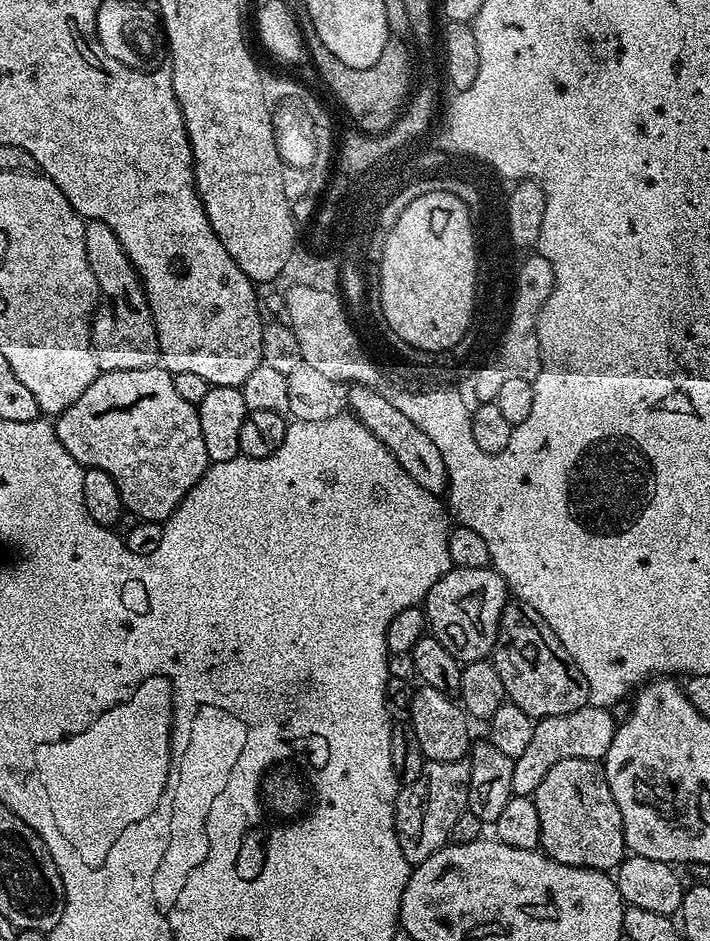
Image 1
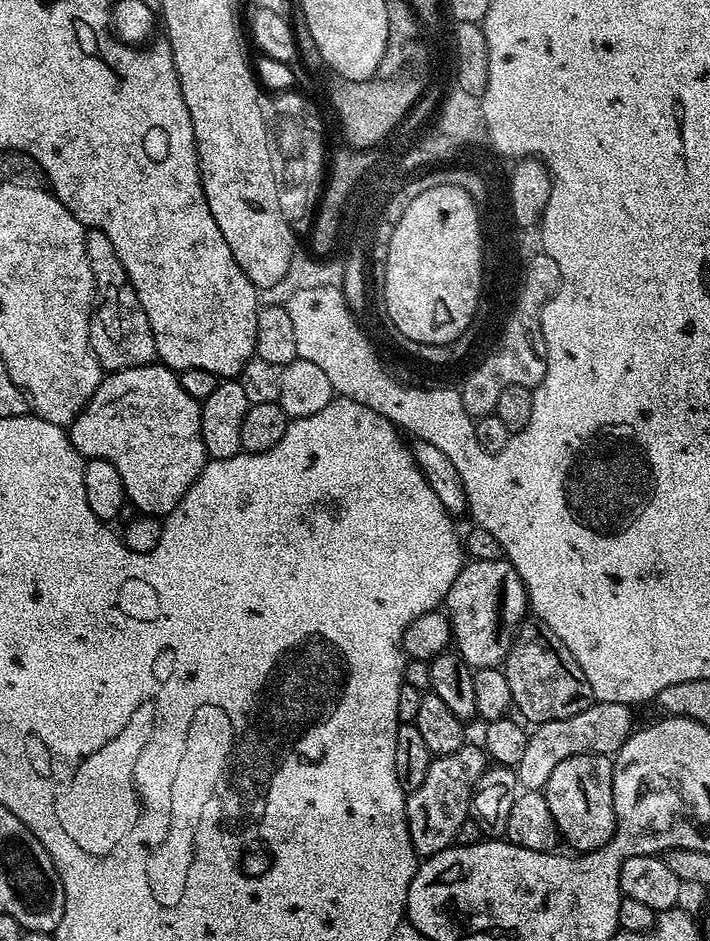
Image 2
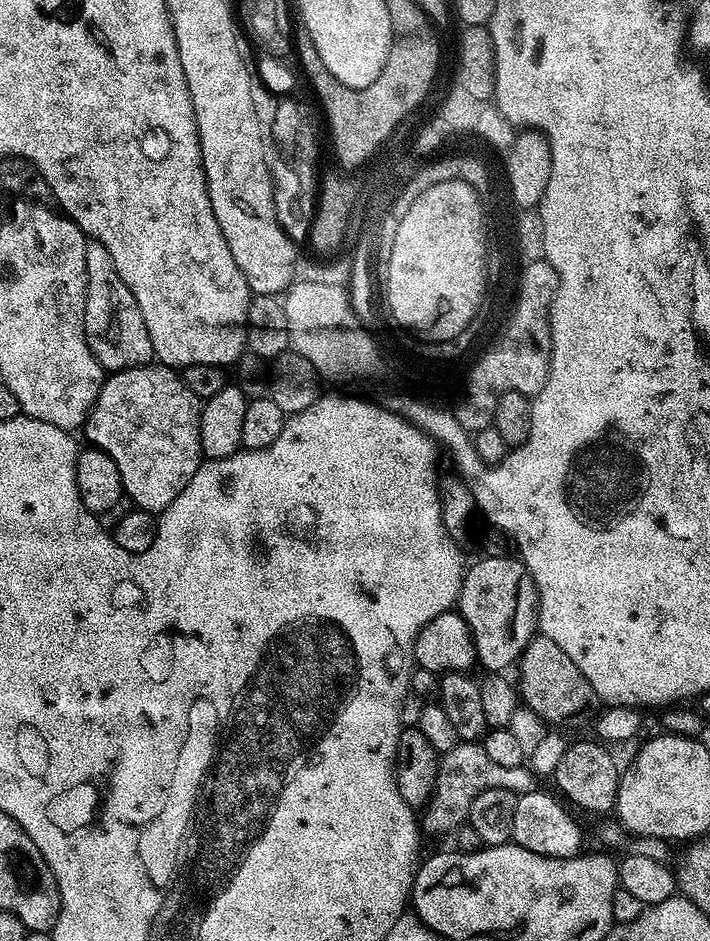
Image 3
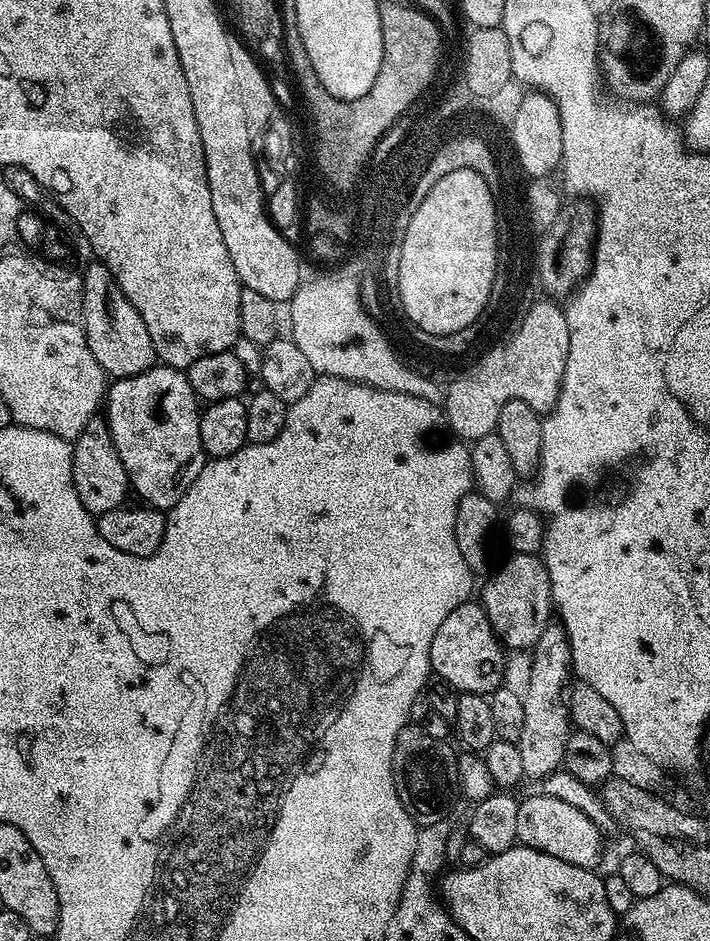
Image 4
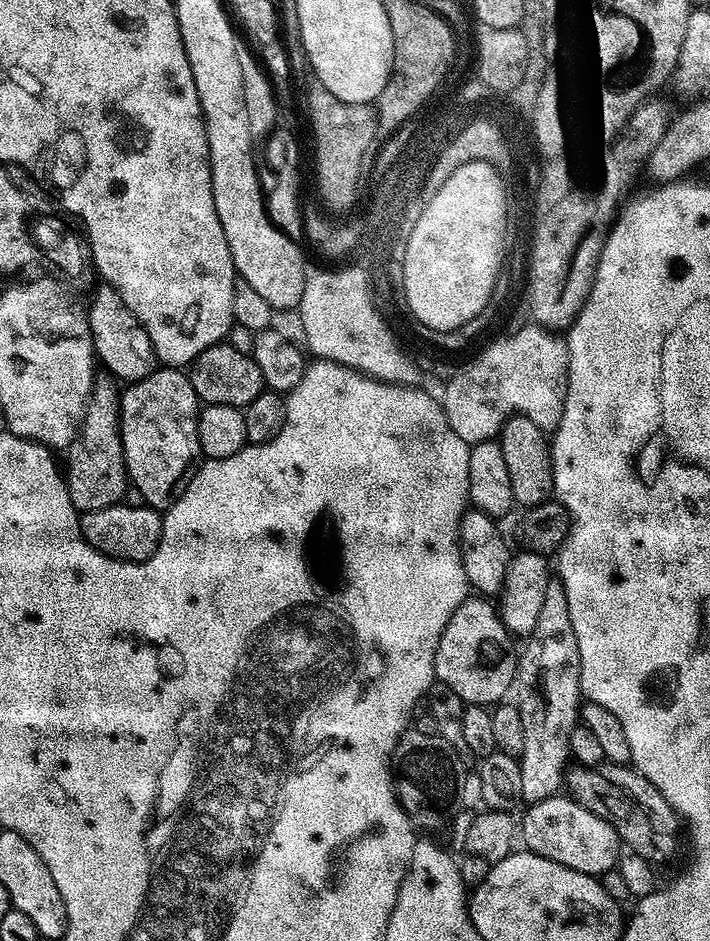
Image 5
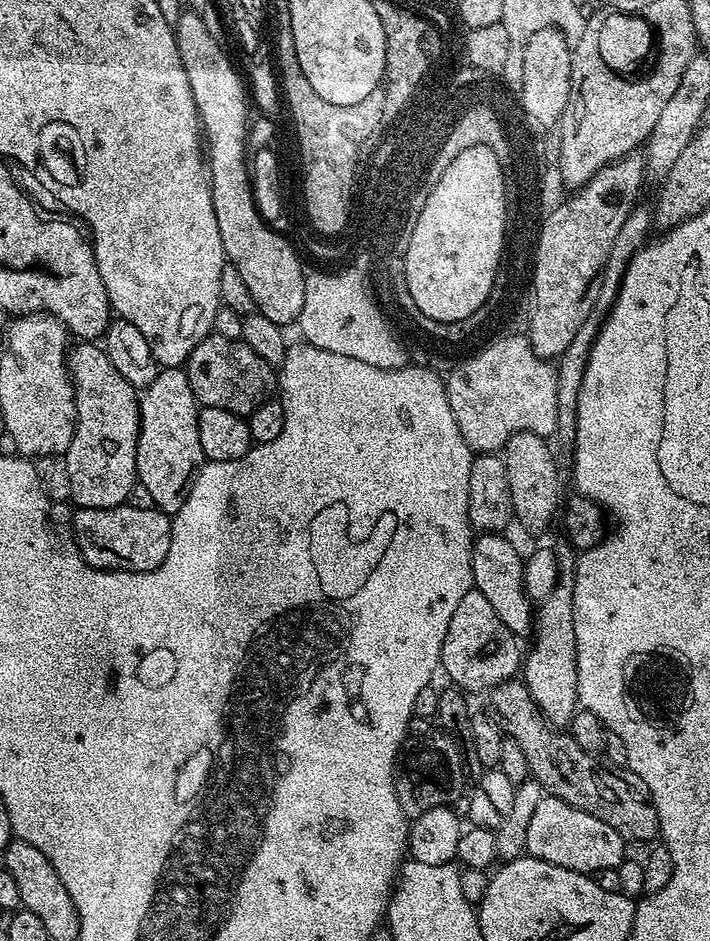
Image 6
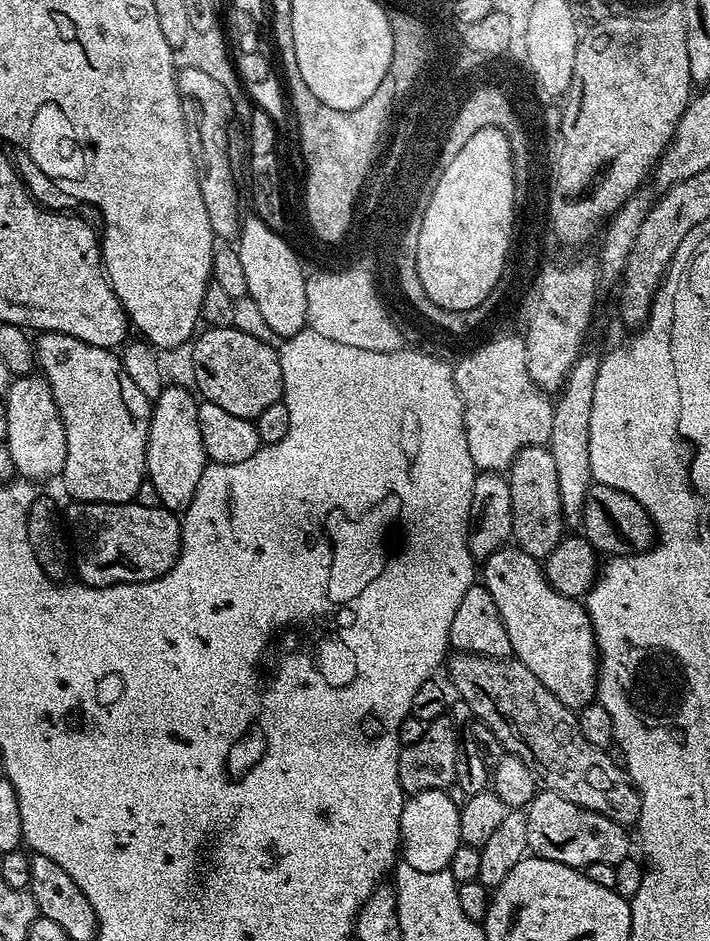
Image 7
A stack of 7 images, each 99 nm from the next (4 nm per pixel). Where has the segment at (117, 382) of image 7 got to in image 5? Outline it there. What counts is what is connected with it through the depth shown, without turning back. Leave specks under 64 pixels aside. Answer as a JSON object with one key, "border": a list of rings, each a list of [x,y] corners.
{"border":[[[100,374],[93,379],[90,403],[84,410],[77,438],[67,449],[66,456],[66,479],[72,505],[77,512],[102,510],[123,501],[130,481],[120,437],[120,392],[117,381],[111,375]]]}

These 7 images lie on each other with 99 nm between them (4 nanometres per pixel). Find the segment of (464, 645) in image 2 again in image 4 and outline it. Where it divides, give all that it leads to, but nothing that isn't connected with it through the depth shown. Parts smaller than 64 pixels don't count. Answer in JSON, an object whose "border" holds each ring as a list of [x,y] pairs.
{"border":[[[521,552],[509,555],[509,560],[493,574],[484,588],[482,603],[490,618],[490,626],[505,649],[531,649],[538,642],[539,634],[550,622],[552,583],[543,559],[539,555],[527,556]]]}

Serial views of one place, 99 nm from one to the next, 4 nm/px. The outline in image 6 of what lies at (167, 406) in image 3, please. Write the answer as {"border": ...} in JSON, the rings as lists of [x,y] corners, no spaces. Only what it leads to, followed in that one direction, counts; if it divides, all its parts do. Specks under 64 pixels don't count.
{"border":[[[183,367],[160,368],[156,373],[154,382],[150,382],[150,386],[139,393],[138,399],[140,402],[140,433],[138,434],[138,446],[136,447],[136,478],[142,486],[146,486],[146,491],[150,493],[150,498],[154,498],[156,507],[161,512],[175,514],[178,510],[182,510],[182,502],[186,502],[186,494],[190,494],[190,486],[194,482],[198,470],[206,462],[204,451],[202,450],[202,441],[198,438],[198,414],[200,413],[200,408],[194,398],[194,390],[190,390],[187,371]]]}

